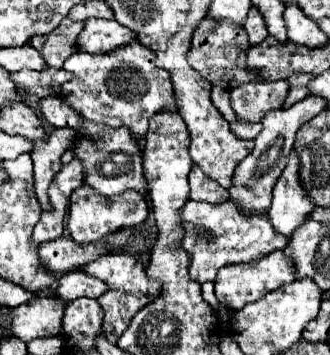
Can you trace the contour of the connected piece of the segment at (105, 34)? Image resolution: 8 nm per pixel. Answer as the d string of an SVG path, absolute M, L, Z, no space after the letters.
M87 19L83 31L77 37L77 51L105 55L135 39L135 31L119 25L115 19Z

